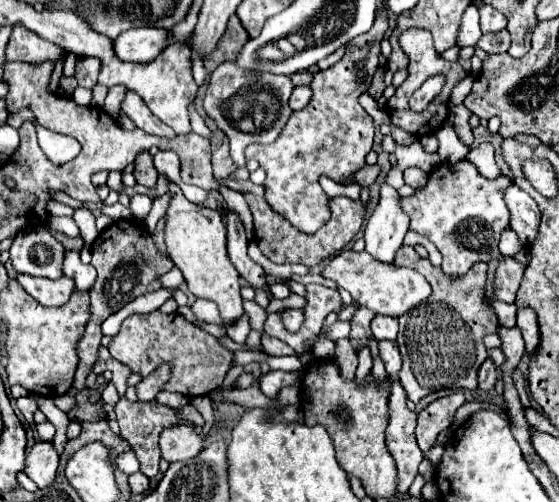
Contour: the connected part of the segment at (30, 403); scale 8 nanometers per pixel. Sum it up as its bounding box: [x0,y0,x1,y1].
[17,398,39,426]

